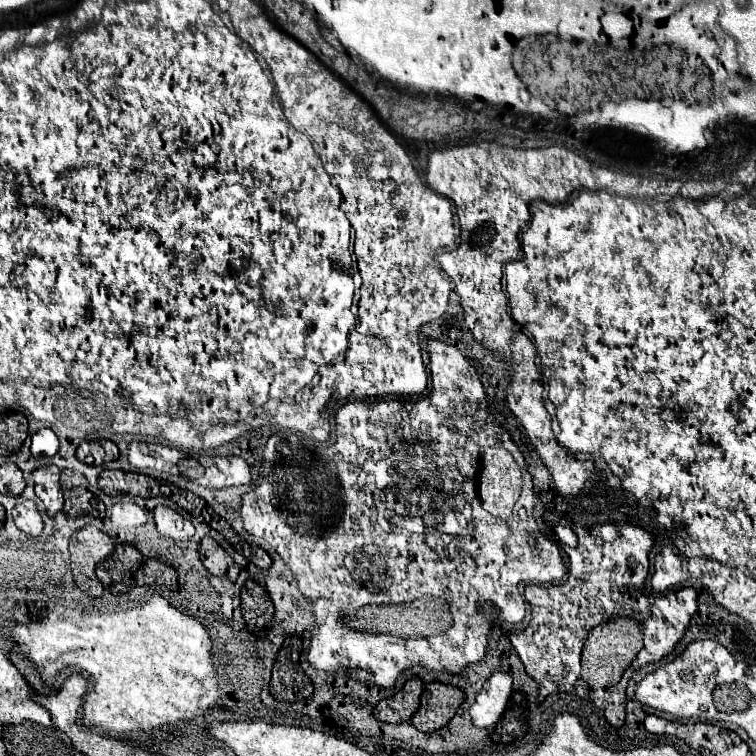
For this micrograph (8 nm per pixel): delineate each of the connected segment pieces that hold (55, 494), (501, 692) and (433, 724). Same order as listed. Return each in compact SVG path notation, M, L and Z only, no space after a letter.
M49 465L49 467L39 467L33 473L33 481L35 481L35 495L43 501L47 515L55 517L61 509L63 509L63 493L61 493L61 485L59 485L59 467Z
M495 671L483 683L483 689L471 707L473 725L495 727L507 709L509 697L511 697L511 675L503 671Z
M439 681L427 683L421 695L421 705L411 721L419 731L425 733L437 731L451 721L463 699L465 699L463 689L455 685L447 685Z

